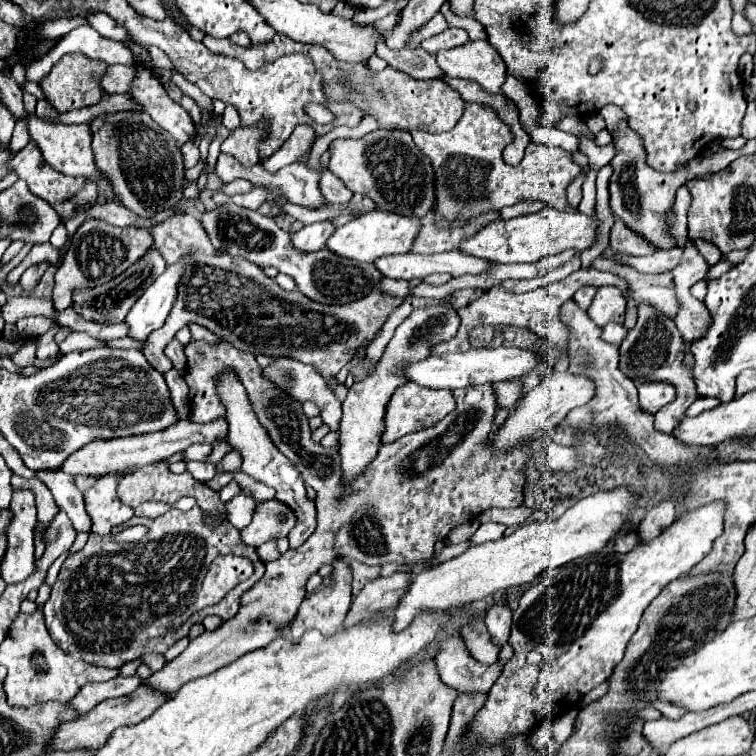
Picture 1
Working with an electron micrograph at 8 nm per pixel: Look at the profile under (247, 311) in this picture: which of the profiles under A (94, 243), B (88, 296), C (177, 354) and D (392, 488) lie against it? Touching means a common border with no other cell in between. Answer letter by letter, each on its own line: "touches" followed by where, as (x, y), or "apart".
A: touches (152, 237)
B: touches (161, 254)
C: touches (166, 355)
D: touches (236, 347)

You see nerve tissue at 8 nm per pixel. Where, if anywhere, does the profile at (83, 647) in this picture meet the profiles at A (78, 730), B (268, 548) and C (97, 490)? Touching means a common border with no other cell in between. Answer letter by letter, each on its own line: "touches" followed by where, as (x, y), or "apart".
A: apart
B: touches (259, 556)
C: touches (101, 534)

